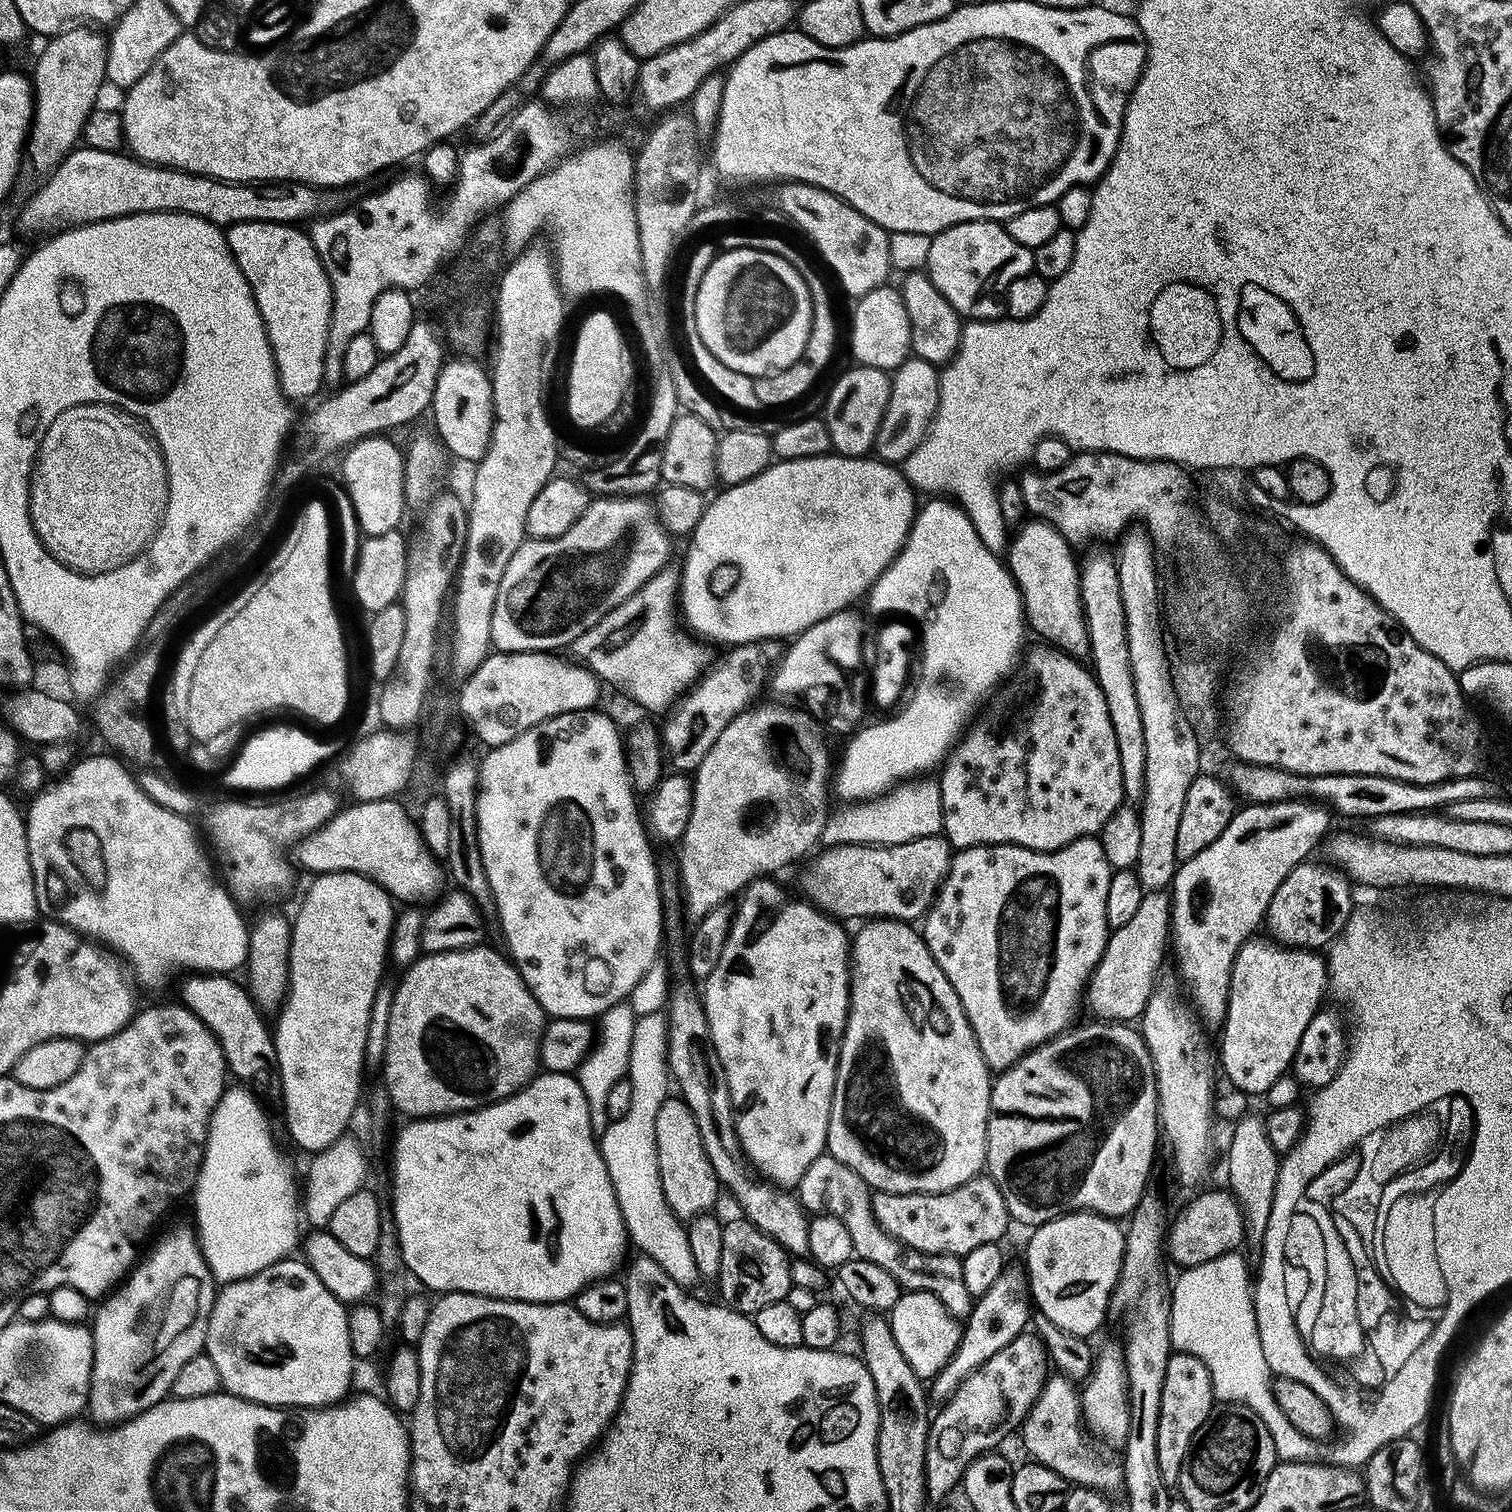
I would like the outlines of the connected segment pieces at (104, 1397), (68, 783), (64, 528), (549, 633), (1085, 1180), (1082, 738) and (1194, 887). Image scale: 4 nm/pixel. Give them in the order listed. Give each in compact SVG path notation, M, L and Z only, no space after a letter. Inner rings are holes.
M188 1227L166 1233L143 1260L144 1257L128 1273L123 1283L103 1301L105 1304L97 1310L96 1317L95 1312L91 1317L93 1368L86 1412L100 1426L114 1426L130 1420L150 1406L169 1399L174 1378L178 1378L178 1370L182 1370L190 1358L204 1352L208 1319L212 1313L212 1303L216 1301L218 1284L204 1260L195 1231Z
M107 754L108 756L88 756L85 760L77 759L71 768L67 772L63 773L59 778L53 779L56 780L49 783L47 786L40 789L35 796L31 797L30 803L32 804L26 808L26 827L28 830L28 853L30 854L30 866L32 867L32 877L34 878L34 886L36 887L36 907L38 909L39 915L41 917L47 918L49 921L56 921L60 924L65 924L67 928L72 929L73 932L79 932L81 936L93 941L99 942L101 945L107 946L117 957L123 958L126 961L128 959L127 967L133 968L136 971L136 976L144 984L160 984L164 979L167 978L171 972L176 972L179 968L189 968L186 969L189 973L223 973L223 974L232 974L235 973L234 970L236 967L243 965L248 959L248 938L250 935L249 925L246 923L244 925L244 920L240 917L240 912L236 907L238 907L237 901L234 899L231 892L228 891L227 887L223 883L218 882L212 877L212 868L213 865L210 863L208 865L208 860L204 857L204 852L200 849L200 844L196 841L196 832L192 829L192 820L182 817L177 813L172 813L168 809L164 809L163 806L158 805L155 801L151 800L150 797L140 788L137 777L127 772L129 769L125 767L123 763L115 755Z
M80 408L56 416L50 430L46 430L36 454L36 463L32 465L32 480L28 483L28 505L32 525L49 560L65 568L69 574L75 574L77 578L99 579L100 576L128 568L136 559L142 558L142 554L149 549L149 540L156 535L164 508L168 505L168 471L162 458L157 457L156 450L152 451L148 443L144 444L141 436L133 431L128 423L122 422L121 418L113 415L112 411L107 411L105 408Z
M625 494L623 496L602 496L593 499L589 503L588 508L582 514L582 518L578 518L578 522L574 522L574 526L570 526L570 530L566 530L566 534L562 534L553 540L534 540L525 539L523 544L518 546L518 550L514 550L514 558L510 558L510 566L506 566L506 574L502 574L502 582L498 586L498 598L494 602L494 610L492 611L492 643L491 647L496 652L547 652L560 650L558 648L570 646L574 642L574 638L578 638L586 630L590 630L590 626L594 626L604 617L610 610L614 610L614 606L618 606L622 602L626 602L626 598L630 598L635 592L647 582L655 573L669 563L668 551L672 548L673 537L657 519L657 509L654 507L653 501L645 498L640 494Z
M1124 1022L1092 1023L1096 1024L1082 1025L1081 1023L1079 1026L1073 1026L1045 1044L1039 1044L1018 1062L1005 1068L992 1081L992 1097L990 1098L992 1108L988 1112L988 1129L986 1130L986 1172L998 1186L998 1190L1002 1190L1002 1198L1008 1207L1008 1215L1015 1223L1017 1220L1020 1224L1039 1226L1068 1212L1097 1212L1100 1216L1128 1218L1144 1197L1144 1193L1149 1191L1148 1179L1152 1176L1152 1163L1156 1160L1156 1139L1159 1141L1162 1136L1158 1086L1152 1055L1144 1044L1143 1035L1135 1027Z
M1055 646L1047 647L1036 648L1029 656L1027 653L1023 657L1018 676L1024 679L1024 688L1028 691L1028 696L1012 696L1005 708L1000 708L997 712L986 713L980 721L977 719L952 745L951 752L944 758L943 765L939 769L940 776L938 775L942 798L942 818L944 819L942 835L953 849L973 848L983 844L1017 844L1035 852L1053 852L1059 848L1065 848L1070 842L1081 840L1083 836L1096 836L1104 829L1108 819L1125 803L1122 762L1118 758L1118 742L1114 742L1114 722L1110 722L1106 694L1102 694L1100 683L1096 681L1095 675L1089 669L1087 672L1080 665L1083 663L1077 657L1069 656L1068 653L1061 652ZM1020 715L1024 715L1024 720L1008 720L1011 716Z
M1288 799L1278 801L1272 804L1255 804L1249 803L1247 806L1241 807L1236 813L1232 815L1230 826L1226 826L1226 830L1222 830L1220 837L1215 842L1210 842L1210 846L1206 846L1206 850L1202 850L1198 854L1194 854L1194 858L1183 861L1177 867L1173 874L1172 883L1170 885L1170 899L1172 901L1172 923L1170 925L1171 933L1174 935L1174 952L1176 948L1176 968L1180 971L1180 976L1184 979L1184 984L1188 987L1188 992L1192 995L1191 1007L1194 1009L1195 1015L1209 1029L1219 1029L1223 1025L1224 1017L1228 1014L1228 987L1232 981L1232 967L1238 958L1238 954L1242 950L1242 946L1253 935L1252 932L1256 927L1260 928L1265 923L1265 916L1267 914L1267 907L1270 906L1270 900L1274 897L1274 892L1278 886L1282 885L1283 879L1290 874L1292 868L1307 861L1313 854L1312 847L1319 845L1324 837L1329 835L1328 829L1328 814L1329 809L1323 803L1305 802L1303 799Z

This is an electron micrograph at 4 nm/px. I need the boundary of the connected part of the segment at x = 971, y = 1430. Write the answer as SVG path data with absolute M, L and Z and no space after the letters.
M1032 1330L1014 1338L998 1354L986 1358L954 1390L952 1397L943 1401L940 1413L931 1417L928 1426L924 1491L927 1499L944 1500L964 1479L964 1471L972 1460L991 1453L1008 1435L1021 1427L1023 1420L1040 1397L1044 1383L1050 1375L1048 1349Z

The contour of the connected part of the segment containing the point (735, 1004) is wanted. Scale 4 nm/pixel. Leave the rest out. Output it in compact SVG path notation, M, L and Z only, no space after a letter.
M761 878L753 880L743 892L739 893L738 901L732 917L732 929L726 940L725 949L714 967L713 973L702 984L702 999L704 1013L710 1026L712 1050L720 1070L724 1073L724 1081L730 1090L732 1113L736 1116L736 1138L740 1142L741 1153L749 1165L765 1181L779 1186L784 1190L795 1189L806 1166L816 1164L819 1156L825 1155L828 1147L828 1123L832 1113L832 1095L836 1081L837 1051L832 1047L825 1050L822 1044L824 1032L830 1033L832 1041L840 1039L840 1033L846 1026L848 1017L848 989L850 987L850 932L843 928L839 919L833 918L827 912L820 911L815 904L807 899L788 900L788 896L775 884L775 879Z

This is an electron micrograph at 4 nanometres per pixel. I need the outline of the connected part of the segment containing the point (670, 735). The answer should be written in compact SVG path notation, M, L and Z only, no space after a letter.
M755 640L729 647L722 660L717 659L708 671L672 705L663 717L662 747L677 773L692 774L706 758L706 750L718 742L718 734L740 712L757 699L756 695L769 683L783 656L785 645L780 640Z

